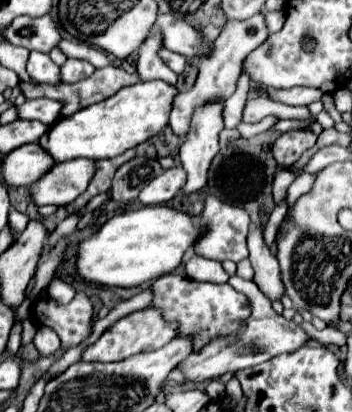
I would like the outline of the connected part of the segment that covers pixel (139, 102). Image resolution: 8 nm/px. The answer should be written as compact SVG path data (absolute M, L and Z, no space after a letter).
M164 81L134 83L100 103L94 103L70 117L58 119L48 129L48 133L40 137L38 143L56 163L80 157L92 161L112 159L116 155L122 155L126 149L154 137L168 125L168 109L172 109L174 95L176 89L172 85L164 85Z

